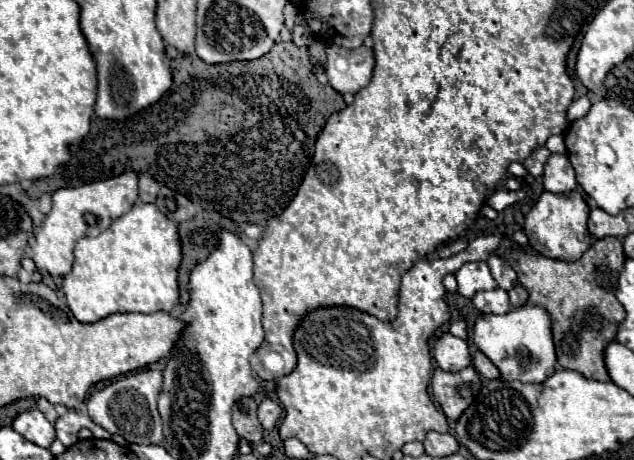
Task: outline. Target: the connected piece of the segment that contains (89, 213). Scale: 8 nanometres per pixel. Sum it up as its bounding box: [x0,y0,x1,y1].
[32,170,138,276]

